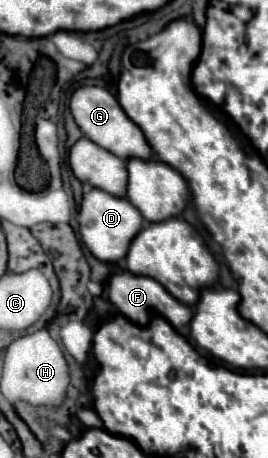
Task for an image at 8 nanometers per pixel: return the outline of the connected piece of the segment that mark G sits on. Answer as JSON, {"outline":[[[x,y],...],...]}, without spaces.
{"outline":[[[85,85],[85,87],[75,89],[69,101],[69,109],[71,109],[75,123],[83,131],[83,135],[91,139],[93,143],[97,143],[99,147],[111,151],[113,155],[121,159],[131,159],[131,157],[151,159],[151,147],[145,141],[143,131],[125,115],[117,99],[107,89],[97,87],[97,85]]]}

